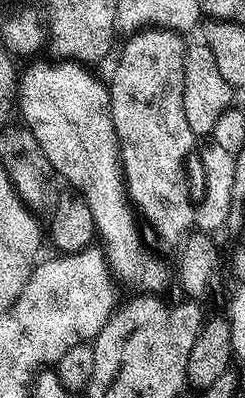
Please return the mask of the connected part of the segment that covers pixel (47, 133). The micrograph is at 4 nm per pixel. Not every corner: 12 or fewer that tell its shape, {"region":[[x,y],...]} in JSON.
{"region":[[76,62],[19,77],[19,117],[83,191],[112,276],[153,285],[109,87]]}

